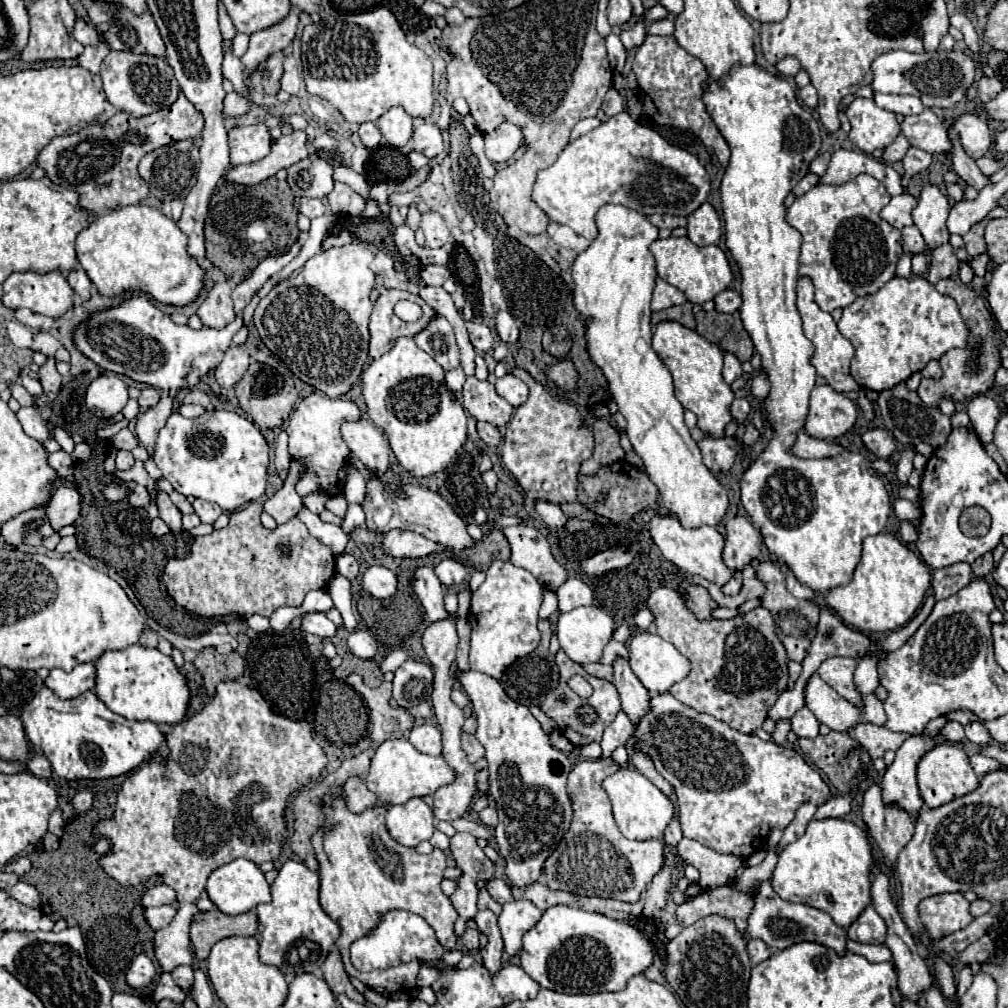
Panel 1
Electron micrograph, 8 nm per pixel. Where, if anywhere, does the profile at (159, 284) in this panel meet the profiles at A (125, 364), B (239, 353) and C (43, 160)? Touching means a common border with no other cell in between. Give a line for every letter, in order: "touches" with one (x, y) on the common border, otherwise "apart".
A: touches (147, 294)
B: apart
C: touches (126, 205)

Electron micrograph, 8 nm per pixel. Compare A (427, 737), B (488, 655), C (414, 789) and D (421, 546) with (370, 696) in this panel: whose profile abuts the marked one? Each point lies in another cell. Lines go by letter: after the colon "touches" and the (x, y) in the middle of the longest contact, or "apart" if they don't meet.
A: touches (411, 728)
B: apart
C: touches (391, 738)
D: apart

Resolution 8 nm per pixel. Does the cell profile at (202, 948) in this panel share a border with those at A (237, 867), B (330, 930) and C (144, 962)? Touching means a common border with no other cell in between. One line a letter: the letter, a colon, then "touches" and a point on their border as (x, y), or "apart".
A: touches (232, 914)
B: touches (257, 921)
C: apart

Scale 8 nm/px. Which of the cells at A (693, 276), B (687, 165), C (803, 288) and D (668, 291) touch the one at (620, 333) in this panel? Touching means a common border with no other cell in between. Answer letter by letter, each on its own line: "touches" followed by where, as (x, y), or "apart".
A: touches (653, 258)
B: touches (615, 203)
C: apart
D: touches (652, 294)

